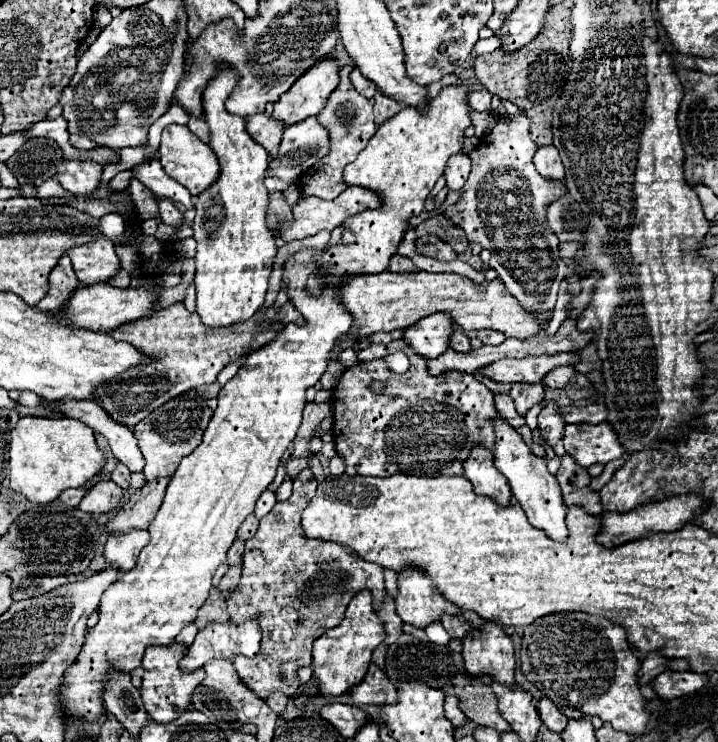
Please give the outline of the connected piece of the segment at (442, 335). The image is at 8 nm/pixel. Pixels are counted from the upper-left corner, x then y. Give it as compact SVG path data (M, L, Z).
M433 313L423 317L415 325L403 329L403 339L425 359L435 359L449 349L449 337L453 333L453 321L447 313Z

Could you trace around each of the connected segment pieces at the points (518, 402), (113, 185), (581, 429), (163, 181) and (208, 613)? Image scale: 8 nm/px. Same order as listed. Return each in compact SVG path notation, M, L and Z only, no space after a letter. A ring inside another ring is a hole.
M515 383L511 387L511 399L515 401L515 409L521 417L527 415L527 411L535 405L535 403L541 403L543 401L543 393L545 393L545 387L541 383Z
M121 171L121 173L117 173L117 175L111 179L111 183L109 183L109 189L113 189L113 191L127 189L127 187L129 187L129 181L131 181L131 177L133 177L133 173L131 173L131 171Z
M607 421L599 425L565 425L563 445L565 451L581 467L589 467L593 463L609 463L611 459L627 455Z
M157 159L133 167L133 173L153 193L169 197L169 199L181 203L185 209L193 209L193 197L191 197L191 193L181 183L175 183L171 177L167 177L165 171L163 171L163 167L161 167L161 163Z
M211 589L207 601L199 609L197 619L201 619L201 621L195 621L197 629L203 629L207 623L225 623L225 621L229 621L227 605L225 605L225 599L223 599L219 589Z

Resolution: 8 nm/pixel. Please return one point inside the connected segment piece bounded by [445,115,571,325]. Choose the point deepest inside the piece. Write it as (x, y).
(502, 207)

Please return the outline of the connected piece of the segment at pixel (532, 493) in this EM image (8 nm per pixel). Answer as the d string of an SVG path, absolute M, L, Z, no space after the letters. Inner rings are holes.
M501 417L495 419L495 433L497 433L497 443L495 443L495 467L507 477L513 499L521 505L521 509L525 511L529 523L537 529L541 529L547 537L551 537L553 541L565 541L567 539L567 527L565 527L565 515L567 515L567 507L563 507L561 503L561 489L557 479L547 471L547 465L543 459L535 457L529 449L529 445L525 445L525 441L521 439L521 435L509 427Z

